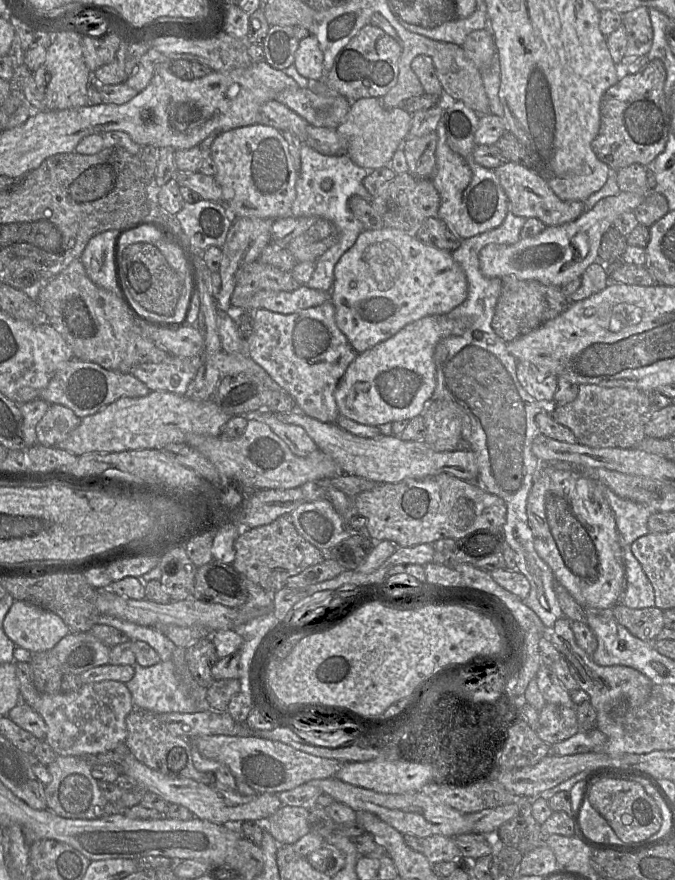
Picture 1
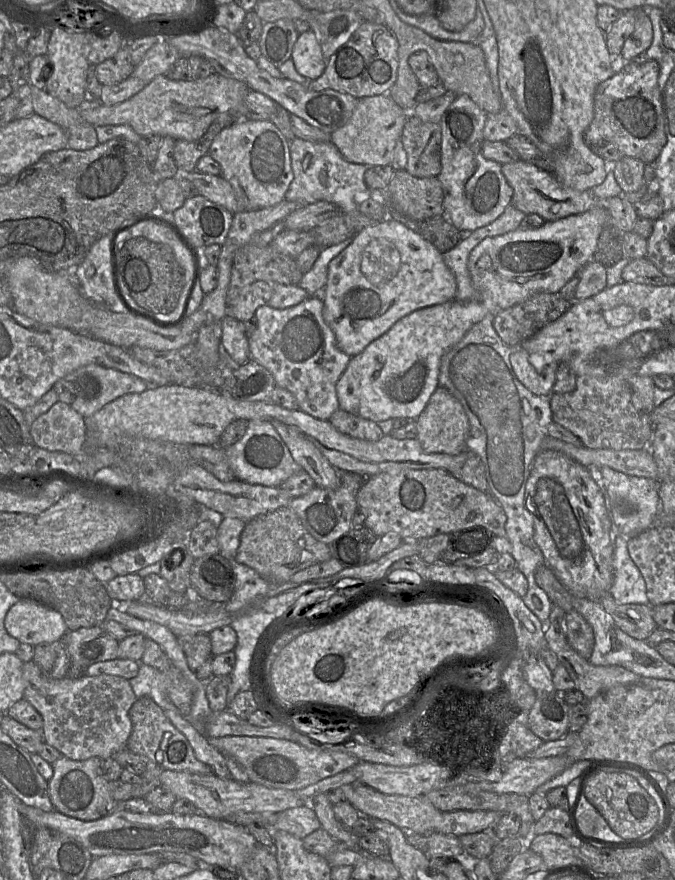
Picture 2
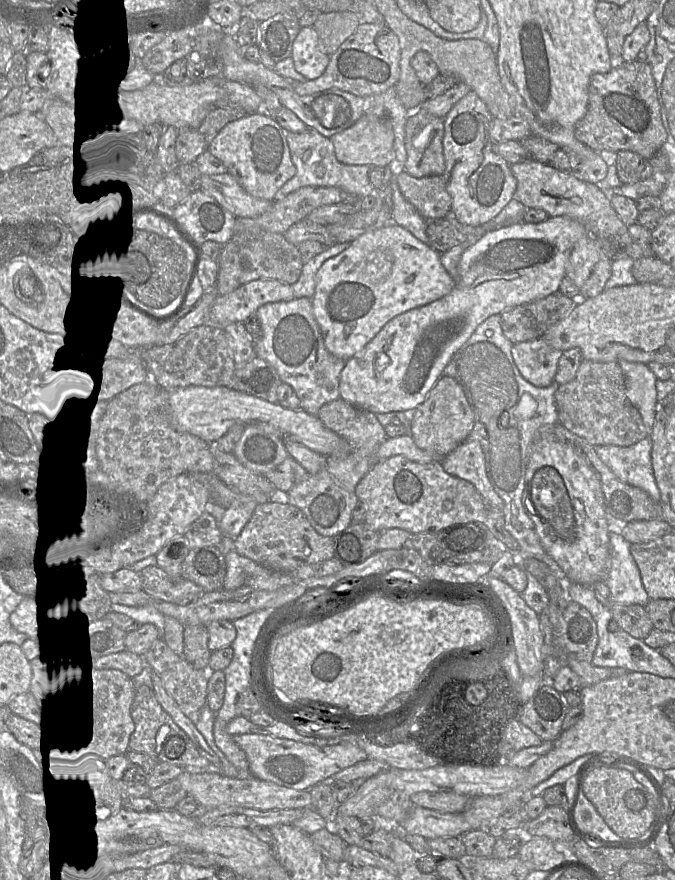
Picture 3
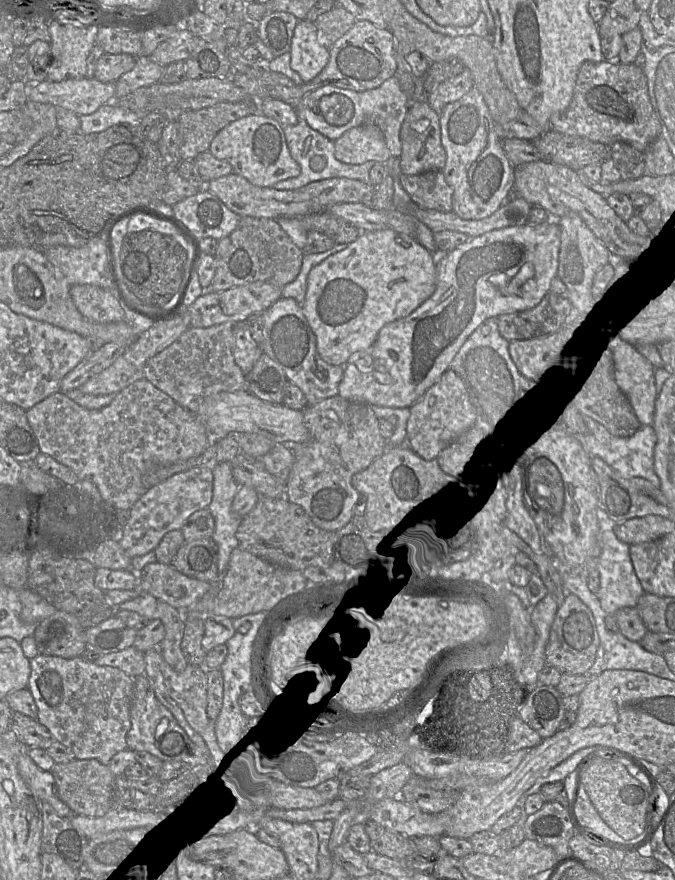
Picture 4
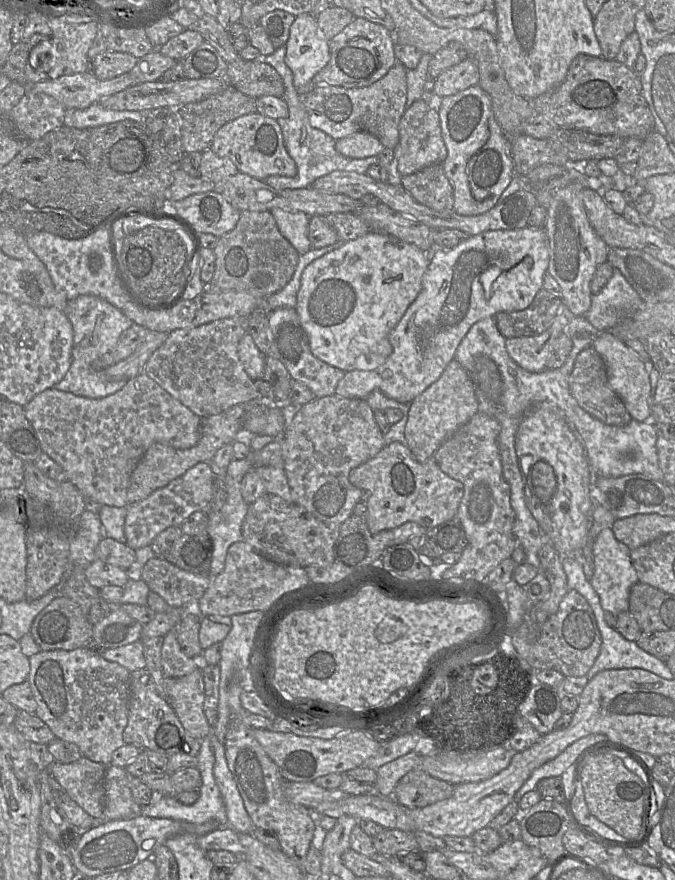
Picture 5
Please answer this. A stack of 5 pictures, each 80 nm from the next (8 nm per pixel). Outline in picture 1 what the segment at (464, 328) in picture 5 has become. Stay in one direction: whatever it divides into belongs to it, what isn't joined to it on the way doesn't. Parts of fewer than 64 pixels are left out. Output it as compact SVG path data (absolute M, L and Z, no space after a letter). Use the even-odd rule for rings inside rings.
M622 192L600 200L592 209L577 219L560 226L548 226L536 236L520 239L511 245L488 244L479 253L479 266L487 278L515 277L520 281L537 281L544 285L561 287L581 278L584 271L598 258L603 234L624 212L634 211L646 198ZM447 315L426 316L358 354L334 393L339 415L377 427L422 415L436 387L434 351L437 344L449 336L462 335L467 329L466 319L451 319Z

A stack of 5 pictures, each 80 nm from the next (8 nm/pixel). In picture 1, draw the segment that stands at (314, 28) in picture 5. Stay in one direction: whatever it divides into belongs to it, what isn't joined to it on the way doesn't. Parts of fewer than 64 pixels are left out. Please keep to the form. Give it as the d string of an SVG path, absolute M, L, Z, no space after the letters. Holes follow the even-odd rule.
M310 34L299 41L294 66L297 72L309 81L323 79L323 53L314 35Z

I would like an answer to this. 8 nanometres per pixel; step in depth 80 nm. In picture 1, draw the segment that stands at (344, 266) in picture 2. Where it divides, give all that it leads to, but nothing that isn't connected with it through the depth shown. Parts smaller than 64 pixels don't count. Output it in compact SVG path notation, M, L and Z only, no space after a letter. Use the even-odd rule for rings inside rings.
M383 227L377 230L364 229L359 234L354 245L342 255L342 257L335 265L334 284L329 294L329 300L335 308L335 322L337 327L347 337L353 349L358 354L360 354L372 348L373 346L391 338L403 327L414 321L417 321L426 316L447 315L450 311L461 305L466 300L468 295L468 283L463 269L453 259L451 252L443 251L438 248L425 245L417 239L414 233L406 233L398 229Z

